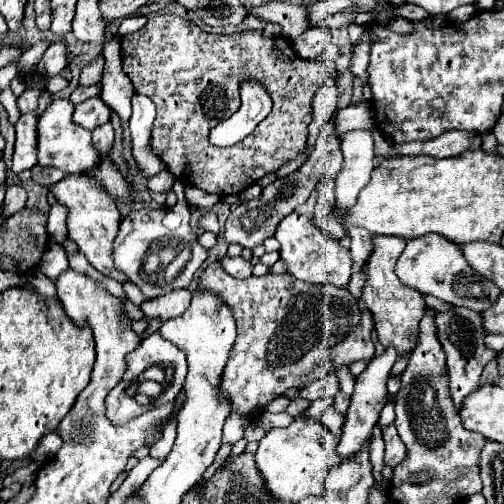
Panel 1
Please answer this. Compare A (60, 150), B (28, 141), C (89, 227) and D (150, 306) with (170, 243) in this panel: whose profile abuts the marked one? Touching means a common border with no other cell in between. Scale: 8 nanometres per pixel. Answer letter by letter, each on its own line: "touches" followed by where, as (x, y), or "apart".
A: apart
B: apart
C: touches (112, 251)
D: touches (167, 292)

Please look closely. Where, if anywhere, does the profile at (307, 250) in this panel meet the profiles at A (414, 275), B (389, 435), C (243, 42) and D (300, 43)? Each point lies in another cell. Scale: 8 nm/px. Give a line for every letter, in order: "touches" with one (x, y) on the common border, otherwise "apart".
A: apart
B: apart
C: apart
D: apart

